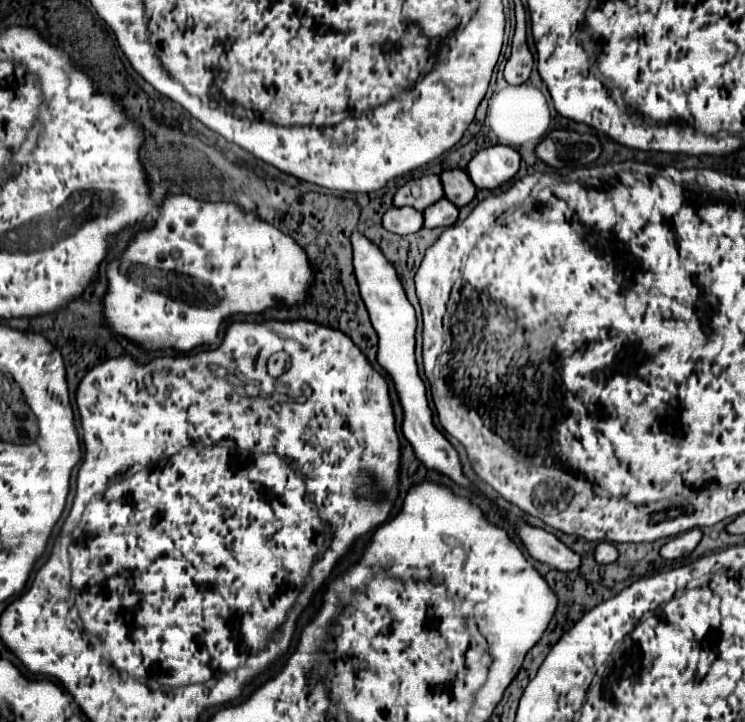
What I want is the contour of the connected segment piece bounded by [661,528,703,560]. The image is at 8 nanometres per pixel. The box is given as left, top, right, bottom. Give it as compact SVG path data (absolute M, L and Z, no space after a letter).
M699 528L683 532L683 534L671 538L667 544L661 546L661 556L669 558L669 560L679 558L679 556L689 556L695 550L695 546L701 542L701 536L703 534Z

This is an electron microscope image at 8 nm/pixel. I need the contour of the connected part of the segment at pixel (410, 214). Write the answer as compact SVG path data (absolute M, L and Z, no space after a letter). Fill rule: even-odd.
M409 206L391 208L383 216L383 228L393 234L399 234L399 236L413 234L413 232L421 230L421 226L423 226L423 214Z

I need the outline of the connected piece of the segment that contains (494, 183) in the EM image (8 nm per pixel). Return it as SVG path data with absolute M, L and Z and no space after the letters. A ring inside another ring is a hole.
M497 144L477 152L467 166L467 174L477 190L495 190L517 174L519 162L517 150Z

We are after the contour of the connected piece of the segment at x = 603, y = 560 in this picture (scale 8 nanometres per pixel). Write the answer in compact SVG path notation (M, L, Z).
M601 542L595 548L595 562L597 564L611 564L611 562L617 560L617 556L619 556L617 548L613 544L609 544L609 542Z

